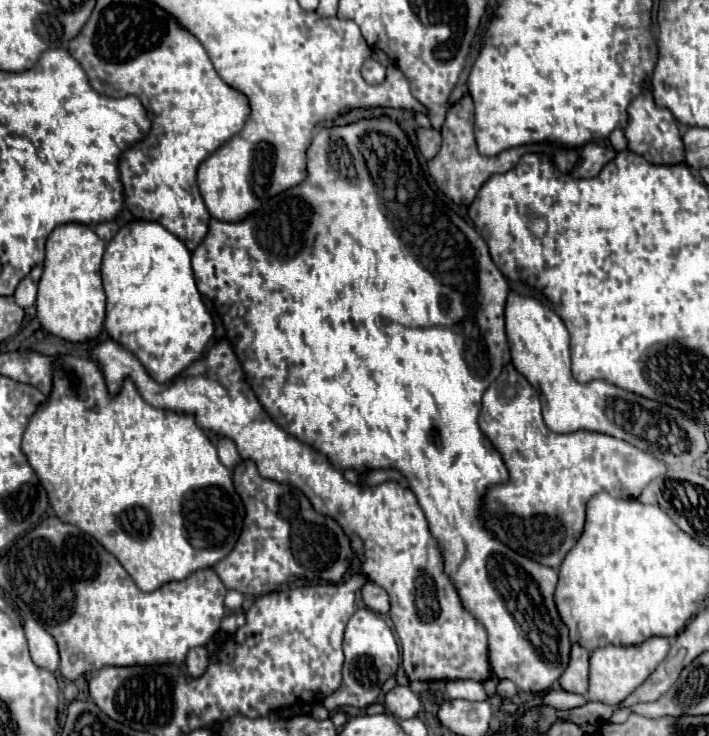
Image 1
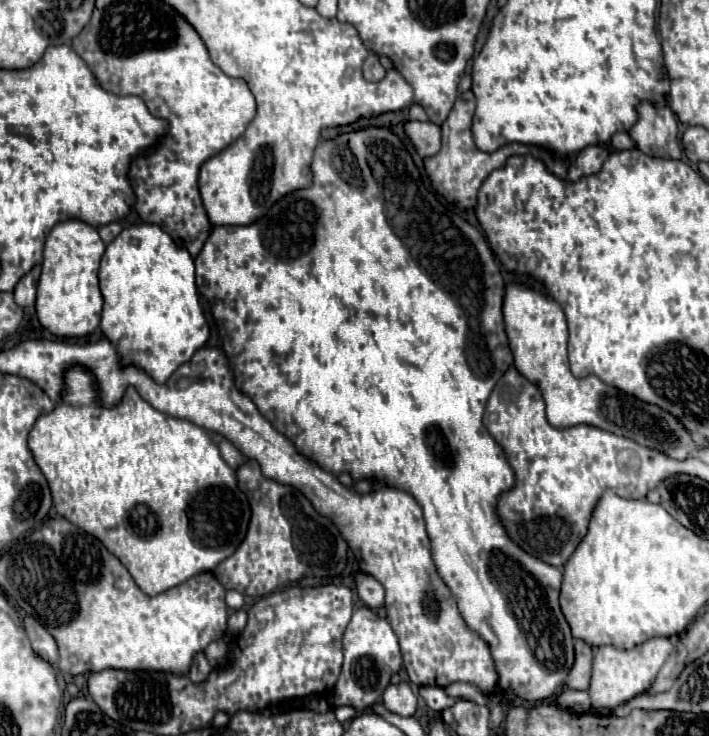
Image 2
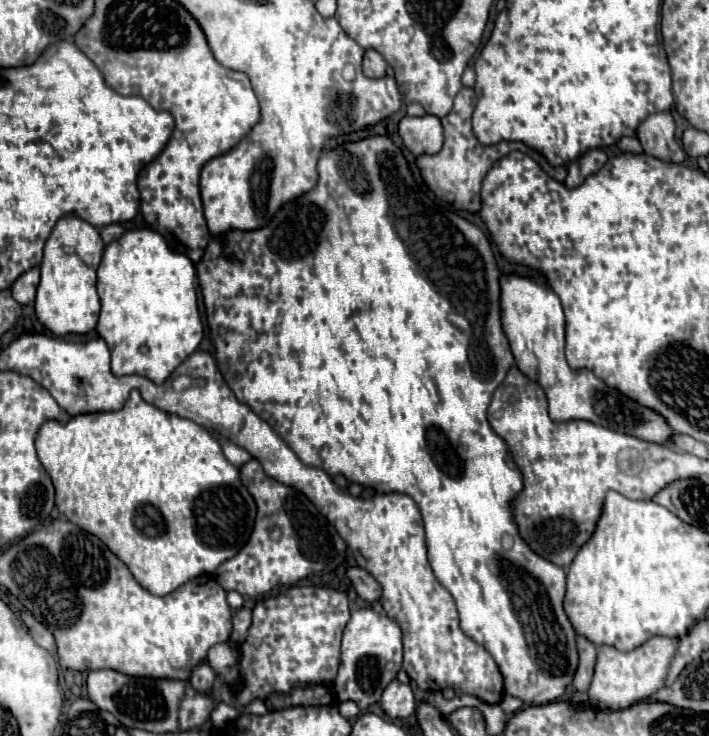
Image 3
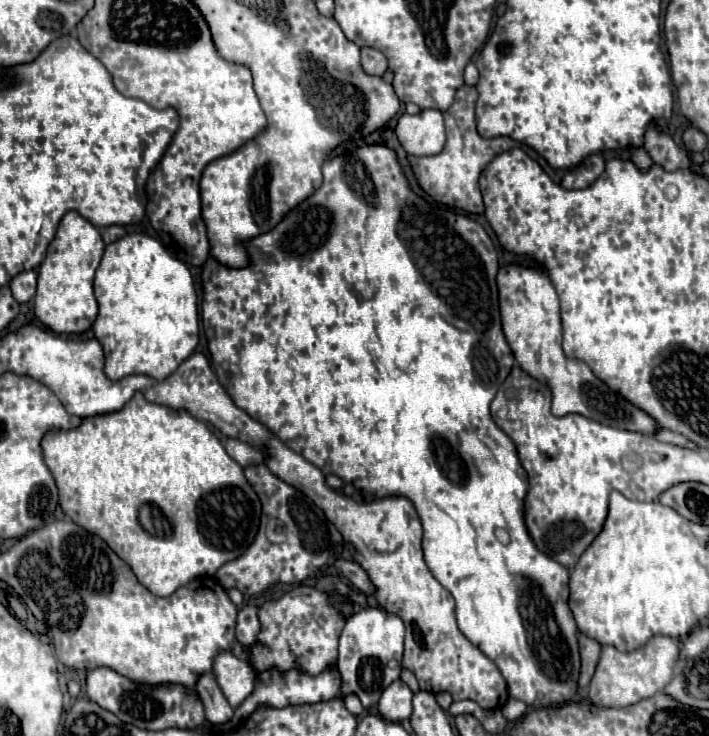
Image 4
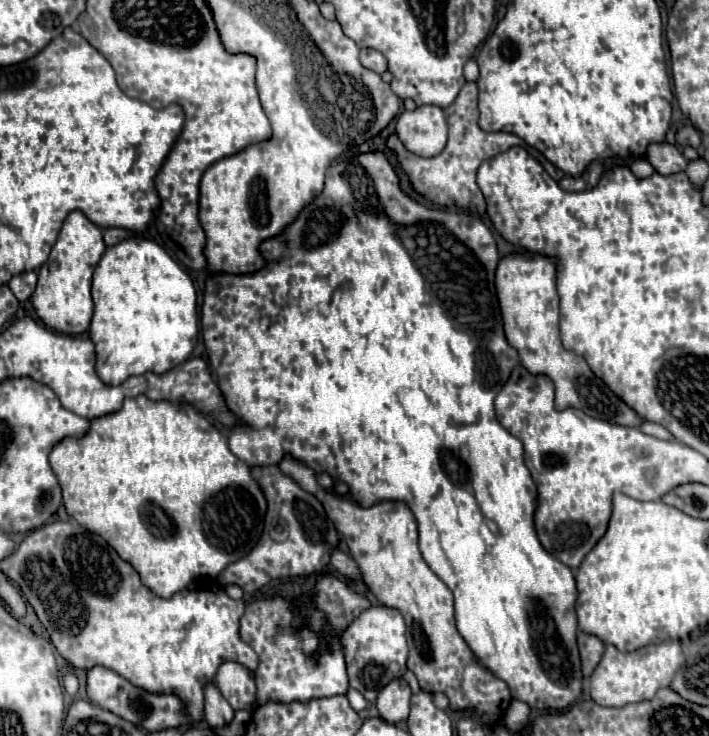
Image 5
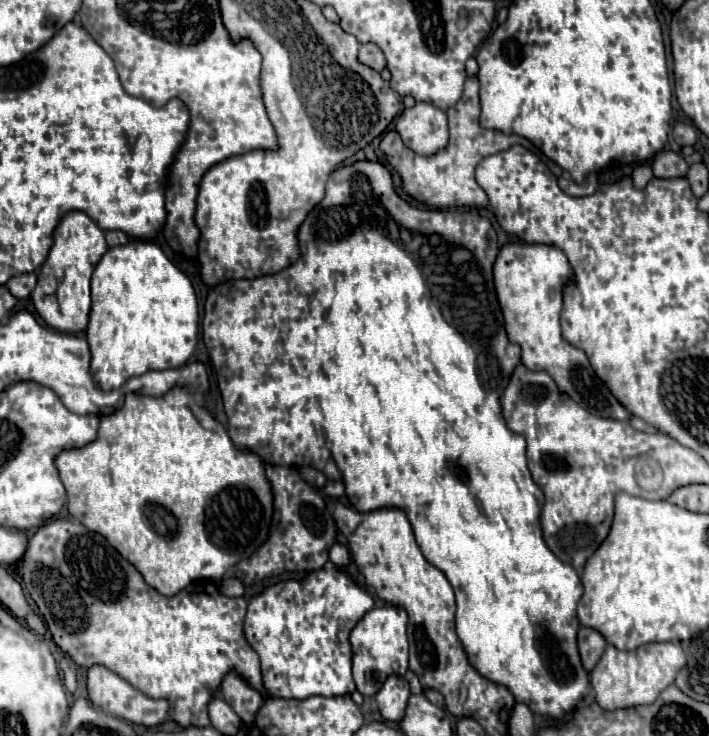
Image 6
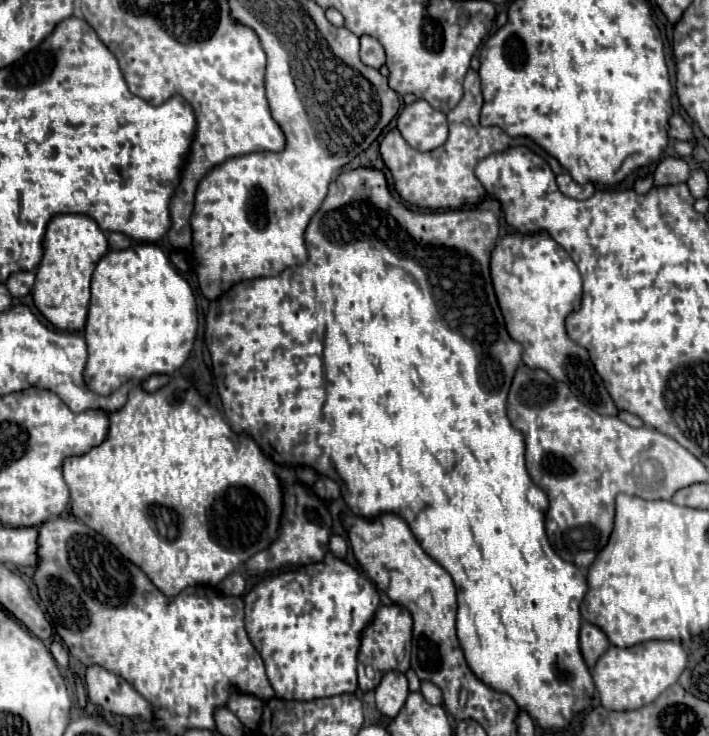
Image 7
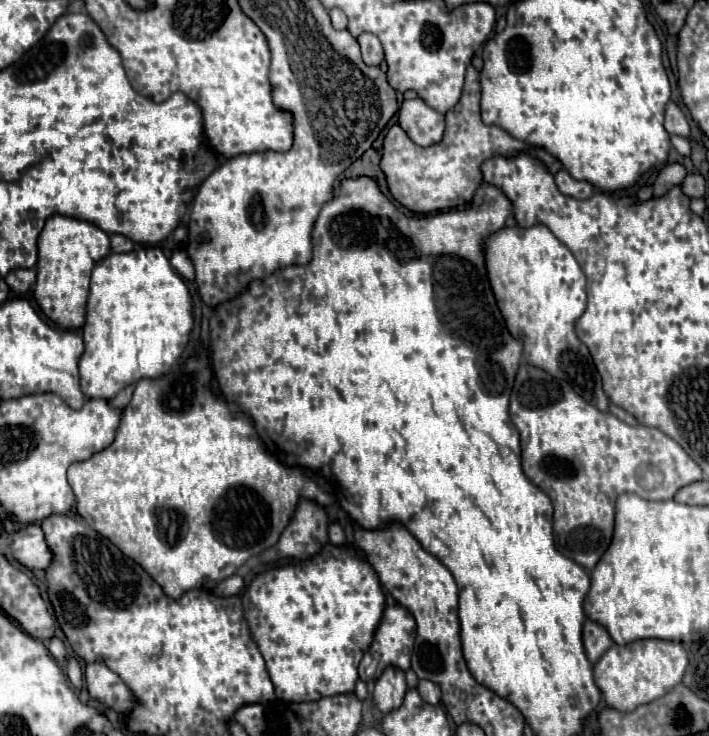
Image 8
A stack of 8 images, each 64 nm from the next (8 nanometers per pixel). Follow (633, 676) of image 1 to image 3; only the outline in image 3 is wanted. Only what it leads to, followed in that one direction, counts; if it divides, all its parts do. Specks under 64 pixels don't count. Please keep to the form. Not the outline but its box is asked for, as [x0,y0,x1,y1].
[588,636,676,710]

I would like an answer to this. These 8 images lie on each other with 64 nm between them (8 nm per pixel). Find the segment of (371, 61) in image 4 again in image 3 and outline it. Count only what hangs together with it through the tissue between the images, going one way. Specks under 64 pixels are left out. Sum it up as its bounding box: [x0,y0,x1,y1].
[364,50,386,78]

